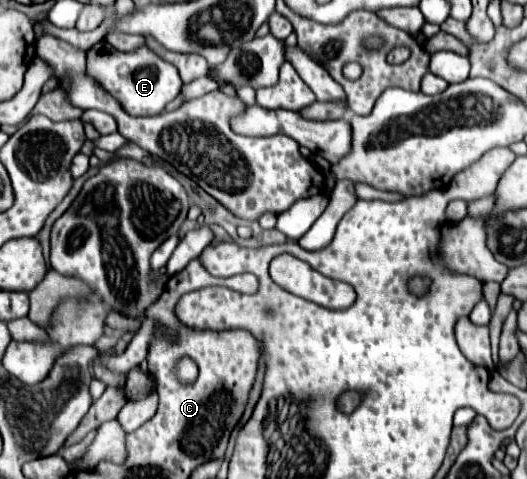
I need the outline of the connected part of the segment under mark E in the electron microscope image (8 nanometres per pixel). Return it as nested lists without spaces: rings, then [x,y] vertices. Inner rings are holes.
[[[102,40],[88,50],[88,68],[90,76],[94,76],[104,88],[110,88],[110,92],[114,92],[114,98],[132,116],[162,114],[166,104],[172,102],[182,88],[182,80],[178,76],[176,66],[162,60],[146,46],[134,52],[118,52],[108,42]]]

